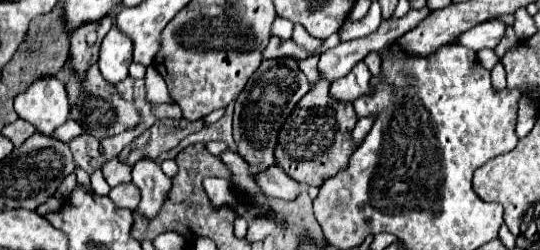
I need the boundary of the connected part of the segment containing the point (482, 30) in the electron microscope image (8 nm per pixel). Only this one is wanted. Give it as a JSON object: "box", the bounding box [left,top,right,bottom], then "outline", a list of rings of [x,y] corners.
{"box":[458,19,506,51],"outline":[[[500,19],[486,21],[486,23],[480,23],[478,27],[472,27],[470,31],[466,31],[462,35],[462,39],[458,39],[458,43],[472,51],[494,49],[500,43],[500,39],[504,37],[504,31],[506,31],[504,21],[500,21]]]}

